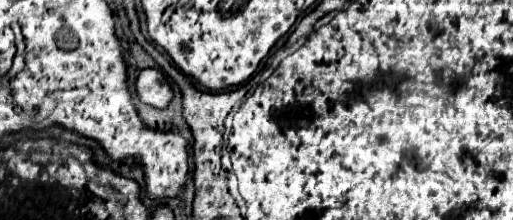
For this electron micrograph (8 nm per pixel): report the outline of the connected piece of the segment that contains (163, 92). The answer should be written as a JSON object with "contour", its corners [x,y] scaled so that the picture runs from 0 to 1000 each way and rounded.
{"contour":[[[304,309],[273,318],[261,391],[265,391],[265,436],[281,473],[292,473],[300,491],[324,491],[331,445],[335,445],[324,345]]]}

